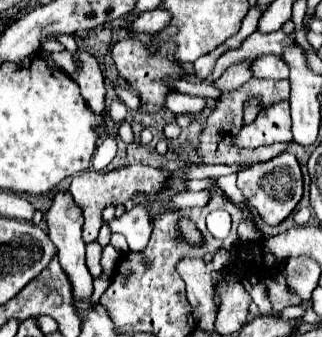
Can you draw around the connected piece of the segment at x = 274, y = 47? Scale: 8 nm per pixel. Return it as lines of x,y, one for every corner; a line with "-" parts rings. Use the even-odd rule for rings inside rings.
256,31
254,35
250,35
238,49
226,51
214,65
210,77
206,83
216,83
220,79
220,75
234,63
240,63
244,59
256,59
264,53
274,53
274,55
282,55
282,49
286,47
286,43
290,43
292,39
286,39
284,31
276,31
276,33
260,33

